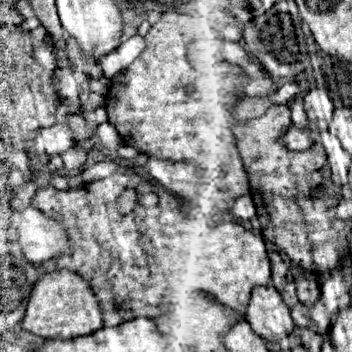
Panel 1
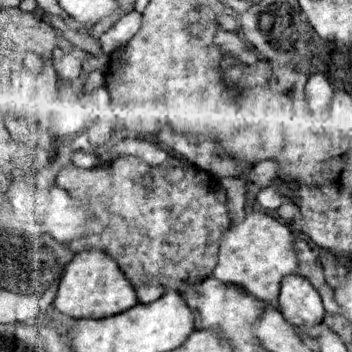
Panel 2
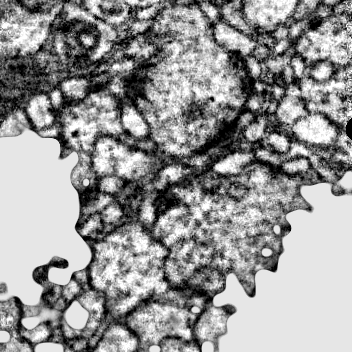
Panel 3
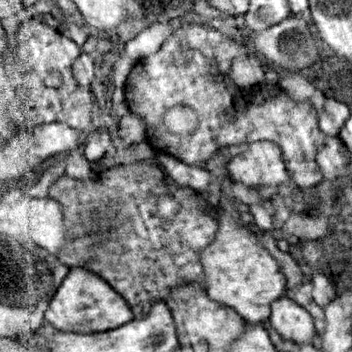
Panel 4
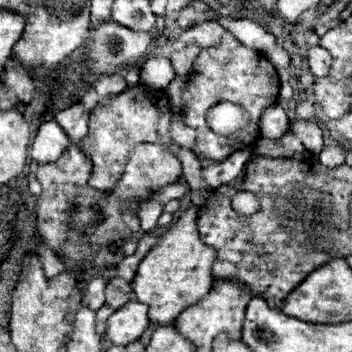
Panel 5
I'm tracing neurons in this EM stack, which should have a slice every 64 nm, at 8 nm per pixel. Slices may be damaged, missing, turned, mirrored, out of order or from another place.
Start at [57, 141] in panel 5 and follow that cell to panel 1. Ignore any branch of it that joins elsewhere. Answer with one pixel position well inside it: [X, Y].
[344, 127]

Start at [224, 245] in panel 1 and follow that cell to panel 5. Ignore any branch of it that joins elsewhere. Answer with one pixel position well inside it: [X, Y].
[172, 277]

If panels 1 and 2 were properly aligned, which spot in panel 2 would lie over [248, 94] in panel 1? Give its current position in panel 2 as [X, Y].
[250, 85]

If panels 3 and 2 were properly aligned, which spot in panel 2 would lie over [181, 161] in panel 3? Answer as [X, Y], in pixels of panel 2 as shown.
[197, 148]

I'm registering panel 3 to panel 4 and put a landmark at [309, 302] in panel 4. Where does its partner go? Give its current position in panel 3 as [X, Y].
[66, 295]

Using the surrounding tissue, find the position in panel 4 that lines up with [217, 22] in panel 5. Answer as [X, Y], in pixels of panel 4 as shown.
[183, 24]

